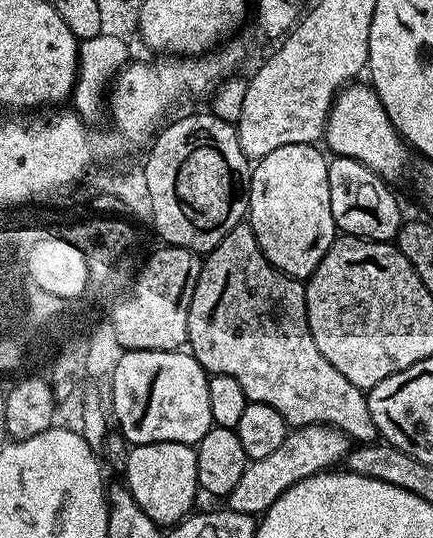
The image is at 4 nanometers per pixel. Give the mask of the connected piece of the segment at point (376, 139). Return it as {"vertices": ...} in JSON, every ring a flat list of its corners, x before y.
{"vertices":[[349,84,345,86,344,89,336,95,336,99,332,101,332,107,330,108,328,119,324,125,323,141,325,143,328,142,329,147,327,146,327,149,329,151,332,149,333,151,331,153,335,155,335,157,358,160,362,164,366,164,366,168,370,168,374,171,379,178,385,180,400,178,407,172,408,165,412,162,413,151,410,149,409,143,401,138,398,131,394,128,390,116,386,116,386,108,371,85,356,85,360,84]]}

